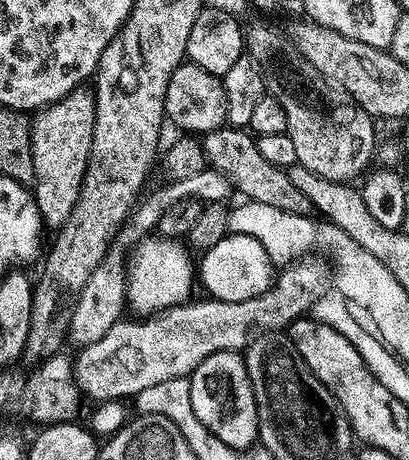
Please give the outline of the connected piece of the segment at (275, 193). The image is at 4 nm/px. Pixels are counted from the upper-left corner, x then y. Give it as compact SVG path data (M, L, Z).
M224 126L218 132L206 133L203 143L206 163L212 169L229 177L234 187L237 186L244 192L247 200L265 202L265 206L277 206L277 210L293 214L312 215L313 207L309 198L293 186L282 167L265 160L264 155L258 150L256 137L250 131L239 126Z

